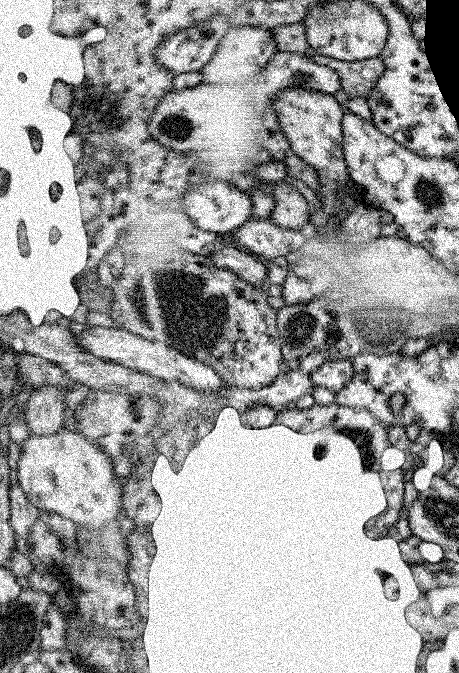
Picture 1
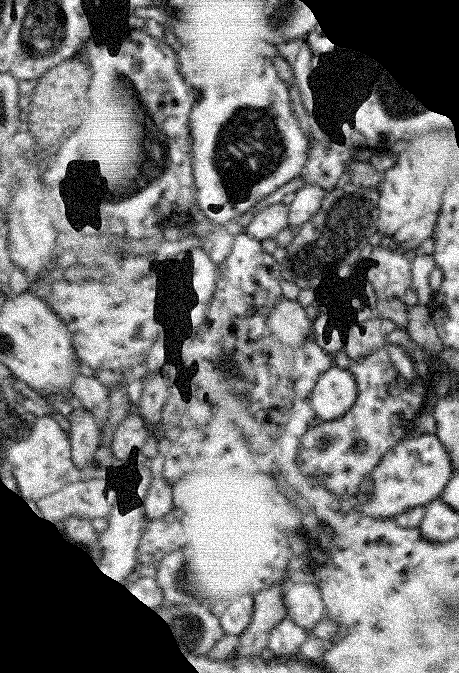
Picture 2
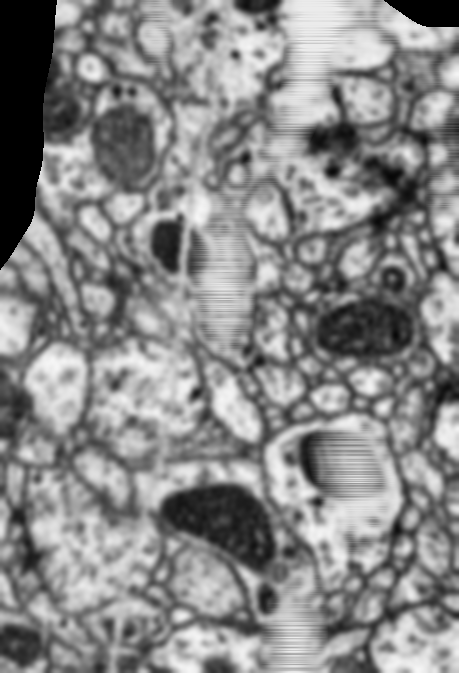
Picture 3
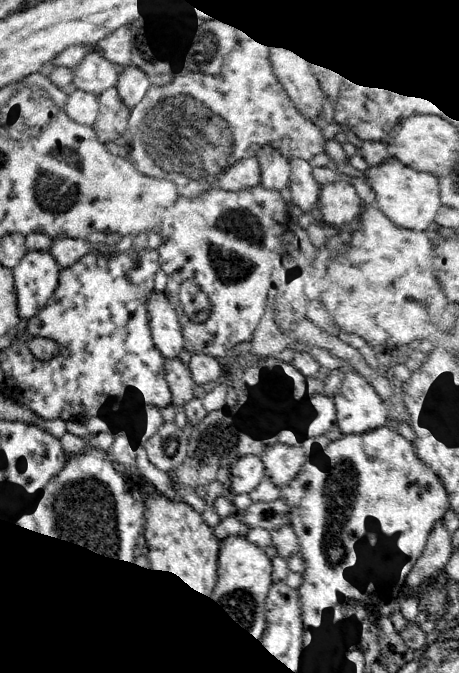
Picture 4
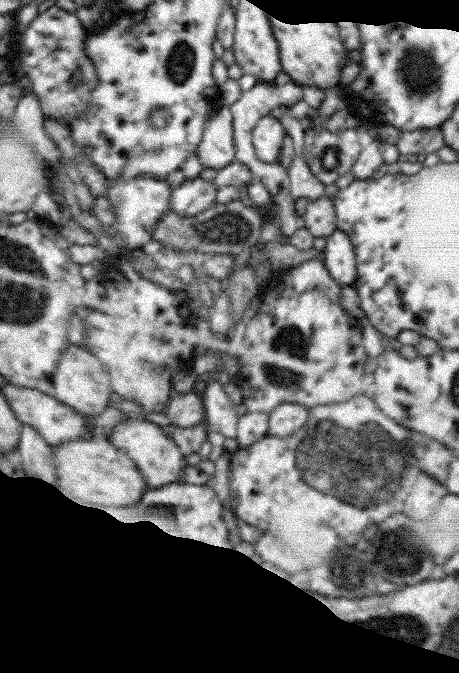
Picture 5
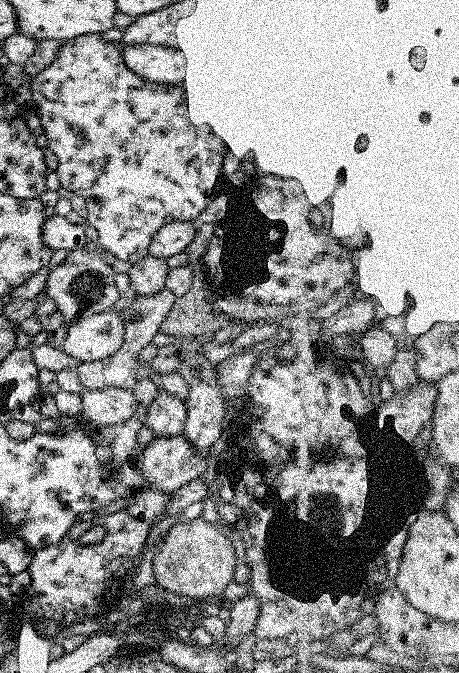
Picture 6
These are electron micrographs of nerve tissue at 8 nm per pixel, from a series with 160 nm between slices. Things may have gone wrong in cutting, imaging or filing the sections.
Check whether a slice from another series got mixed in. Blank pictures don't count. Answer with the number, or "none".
none

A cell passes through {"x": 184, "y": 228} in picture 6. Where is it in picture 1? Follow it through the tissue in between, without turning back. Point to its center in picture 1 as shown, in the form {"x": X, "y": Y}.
{"x": 216, "y": 206}

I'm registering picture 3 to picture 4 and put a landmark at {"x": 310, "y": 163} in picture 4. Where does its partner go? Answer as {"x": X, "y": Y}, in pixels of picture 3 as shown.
{"x": 84, "y": 267}

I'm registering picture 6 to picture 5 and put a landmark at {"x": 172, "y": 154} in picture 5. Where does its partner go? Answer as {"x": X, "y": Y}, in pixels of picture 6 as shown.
{"x": 138, "y": 434}

